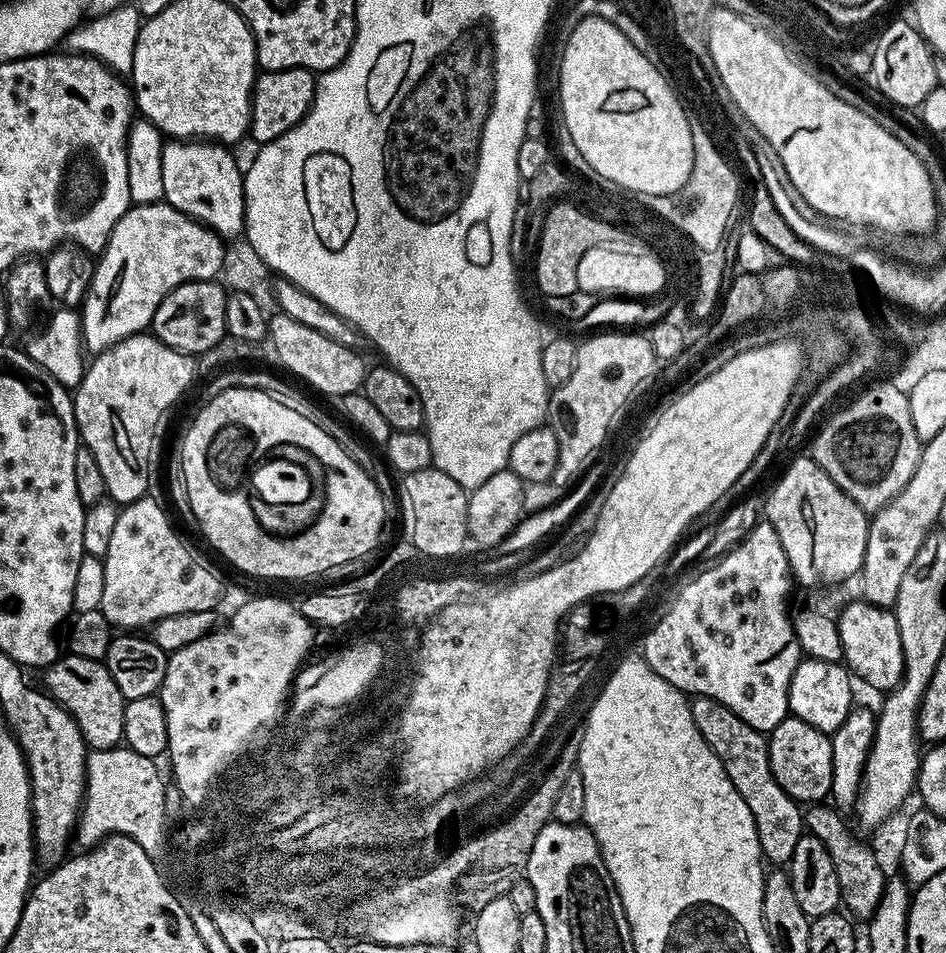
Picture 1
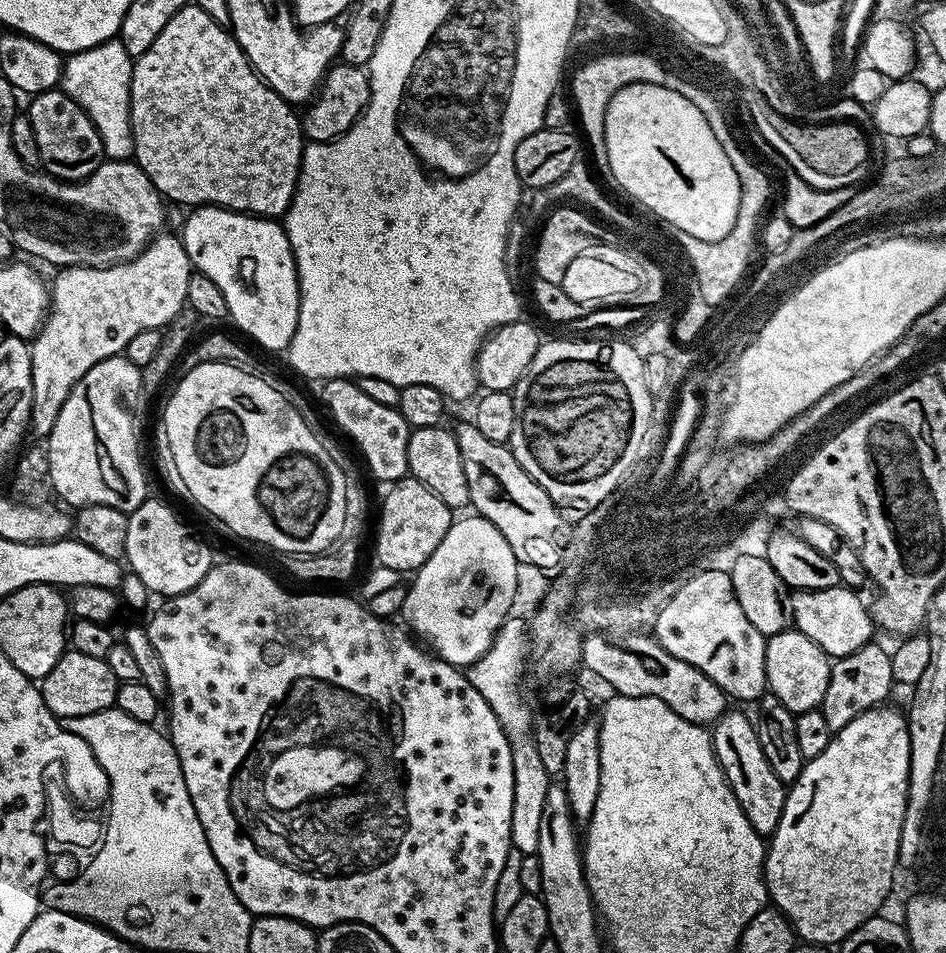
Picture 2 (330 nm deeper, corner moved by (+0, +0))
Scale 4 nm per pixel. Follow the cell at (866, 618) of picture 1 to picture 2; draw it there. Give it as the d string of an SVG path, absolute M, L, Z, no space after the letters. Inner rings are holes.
M847 586L796 590L790 596L790 620L795 631L806 634L829 658L854 654L873 639L874 617L867 603L860 601L859 591Z

